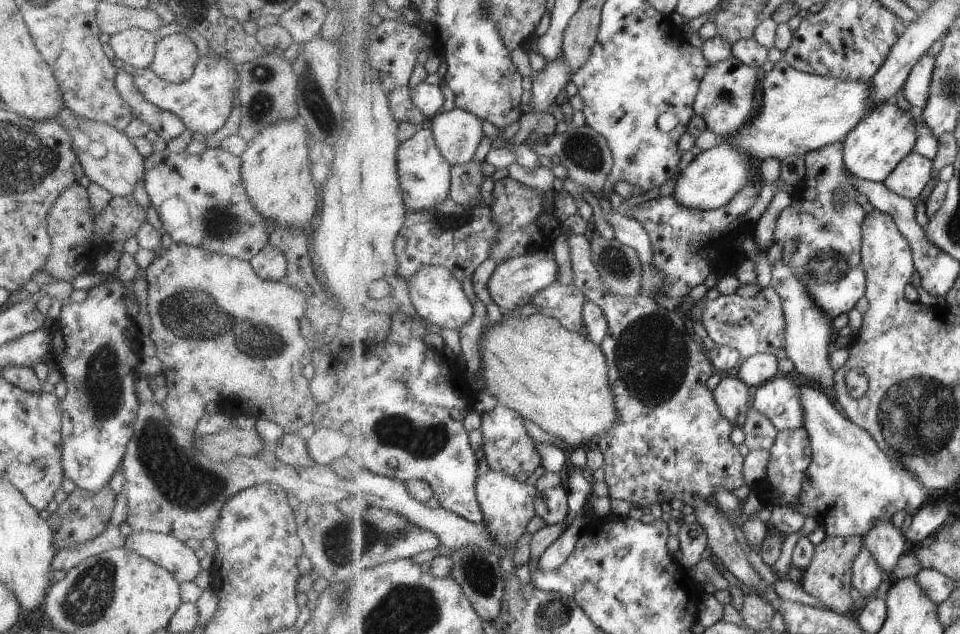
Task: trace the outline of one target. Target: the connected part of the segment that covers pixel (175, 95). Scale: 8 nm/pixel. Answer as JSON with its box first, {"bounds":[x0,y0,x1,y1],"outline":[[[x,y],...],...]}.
{"bounds":[130,51,240,136],"outline":[[[212,51],[206,56],[199,56],[192,77],[179,84],[165,82],[149,67],[134,69],[130,74],[135,85],[132,88],[136,88],[144,99],[161,110],[175,113],[192,133],[202,132],[210,136],[224,126],[234,108],[237,82],[240,83],[237,66]]]}

